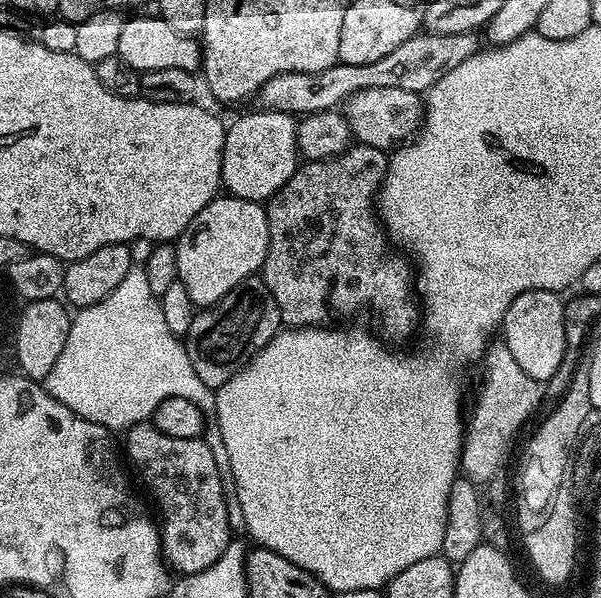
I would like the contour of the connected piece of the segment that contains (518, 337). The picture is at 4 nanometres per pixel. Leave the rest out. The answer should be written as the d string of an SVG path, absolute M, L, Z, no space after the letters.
M525 291L515 298L502 320L503 343L524 373L544 384L558 370L566 350L565 308L562 297L551 291Z

